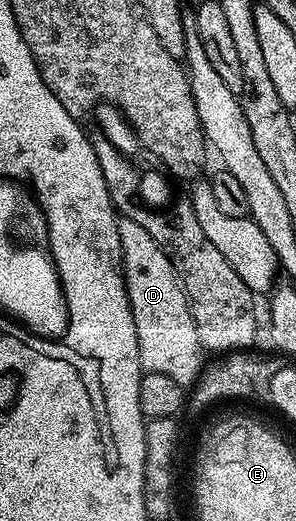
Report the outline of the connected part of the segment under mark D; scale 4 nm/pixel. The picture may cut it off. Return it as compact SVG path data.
M121 216L117 225L119 246L123 250L125 289L135 318L141 367L145 372L167 374L167 378L175 378L175 382L192 386L203 371L203 349L181 278L167 254L163 254L159 242L155 242L139 222L131 222L131 218Z

